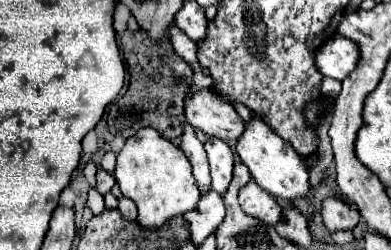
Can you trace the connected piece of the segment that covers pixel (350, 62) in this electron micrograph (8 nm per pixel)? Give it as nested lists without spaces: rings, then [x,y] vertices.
[[[335,35],[327,43],[323,43],[317,53],[315,53],[315,65],[325,77],[335,77],[335,79],[345,79],[351,69],[359,61],[359,51],[355,41],[349,41],[347,37]]]

